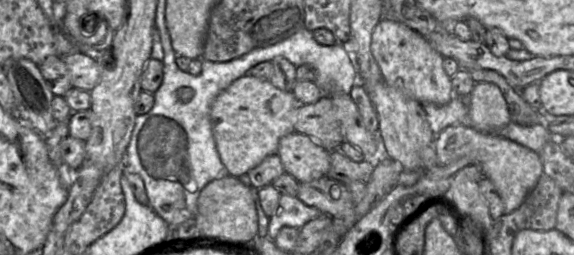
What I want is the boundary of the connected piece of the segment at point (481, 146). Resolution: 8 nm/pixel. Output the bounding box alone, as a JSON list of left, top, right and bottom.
[434,124,543,214]

